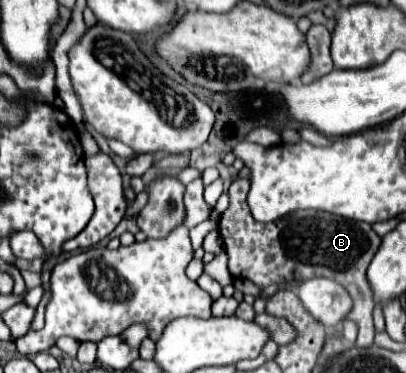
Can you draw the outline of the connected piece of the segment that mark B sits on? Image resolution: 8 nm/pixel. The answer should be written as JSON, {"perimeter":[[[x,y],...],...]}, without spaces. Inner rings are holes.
{"perimeter":[[[235,178],[229,186],[229,208],[219,218],[219,234],[223,238],[223,248],[229,256],[229,272],[235,278],[247,278],[259,286],[271,286],[279,282],[287,282],[293,278],[307,280],[313,276],[325,276],[341,286],[353,298],[353,310],[347,316],[359,324],[357,346],[365,348],[373,344],[375,326],[373,326],[373,298],[367,282],[367,266],[379,250],[381,238],[371,230],[367,222],[355,222],[347,218],[339,218],[335,214],[327,214],[321,210],[297,210],[295,214],[287,214],[287,218],[261,224],[249,212],[247,190],[251,186],[249,178]]]}

